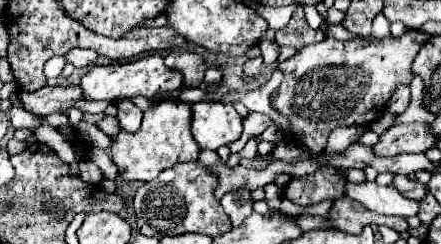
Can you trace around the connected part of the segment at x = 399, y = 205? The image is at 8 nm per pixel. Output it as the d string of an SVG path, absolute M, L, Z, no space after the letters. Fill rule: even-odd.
M346 182L346 194L348 198L364 204L368 210L374 210L378 214L390 214L390 216L416 216L420 202L412 202L404 198L398 190L382 188L376 182L362 182L352 184Z

